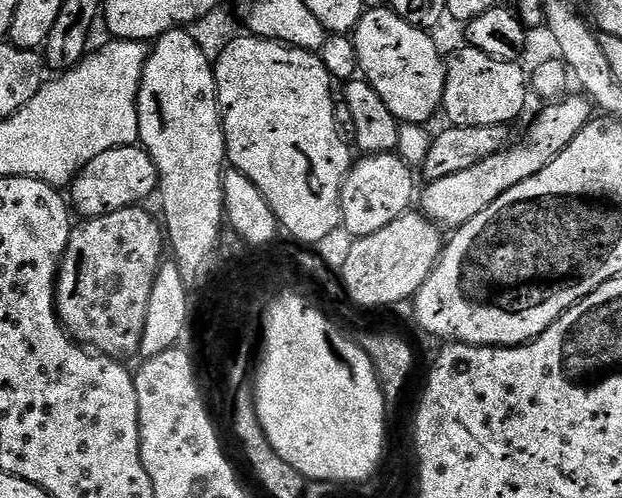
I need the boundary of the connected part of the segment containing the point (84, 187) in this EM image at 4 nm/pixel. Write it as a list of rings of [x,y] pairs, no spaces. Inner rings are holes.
[[[116,147],[107,149],[107,153],[99,153],[99,157],[85,166],[72,181],[67,191],[67,199],[72,210],[81,214],[82,220],[103,217],[107,213],[119,213],[119,209],[127,209],[144,204],[144,199],[154,198],[157,191],[157,170],[155,161],[145,152],[144,147]]]

